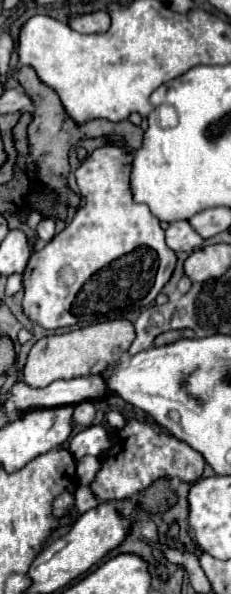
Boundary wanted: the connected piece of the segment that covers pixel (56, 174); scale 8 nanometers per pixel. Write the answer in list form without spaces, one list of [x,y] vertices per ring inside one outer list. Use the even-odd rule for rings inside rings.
[[[23,65],[23,67],[19,69],[19,73],[17,73],[17,79],[21,81],[21,85],[25,87],[27,95],[31,95],[31,99],[33,99],[33,103],[35,103],[35,107],[37,107],[37,111],[33,113],[33,121],[31,121],[31,125],[29,125],[29,145],[31,145],[31,155],[33,155],[33,159],[35,159],[37,165],[39,165],[39,179],[41,179],[47,187],[57,189],[57,191],[61,193],[61,197],[69,199],[71,205],[77,207],[77,205],[79,205],[79,197],[73,195],[73,193],[63,193],[65,175],[69,173],[69,163],[67,163],[69,149],[71,149],[79,139],[83,139],[83,137],[101,137],[101,135],[113,135],[113,133],[123,135],[125,141],[127,141],[127,145],[131,145],[133,149],[137,149],[137,147],[141,145],[141,135],[143,135],[143,131],[141,131],[141,127],[133,125],[133,123],[127,121],[127,119],[125,119],[125,121],[119,121],[119,123],[113,123],[113,121],[107,121],[107,119],[91,119],[91,121],[79,125],[79,123],[75,123],[75,121],[67,115],[67,111],[65,111],[65,107],[63,107],[59,95],[57,95],[51,87],[47,87],[47,85],[37,77],[37,73],[35,73],[33,67]]]

